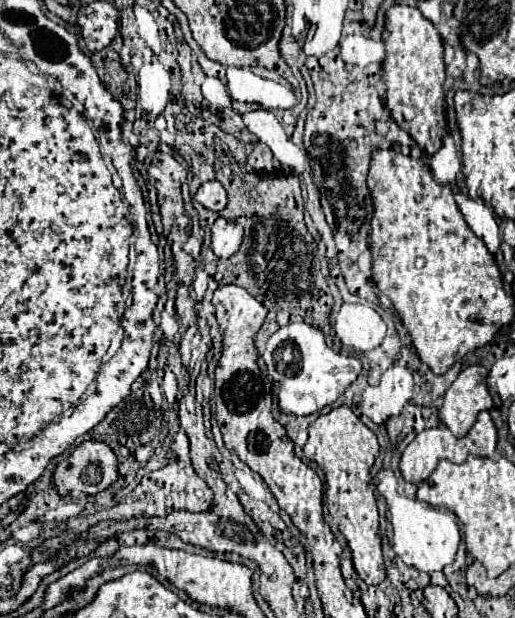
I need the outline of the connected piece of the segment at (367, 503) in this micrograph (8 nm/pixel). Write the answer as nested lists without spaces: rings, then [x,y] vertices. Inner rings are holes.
[[[343,405],[331,409],[327,415],[319,415],[317,421],[311,423],[303,453],[325,471],[327,507],[339,525],[339,533],[347,539],[347,545],[353,553],[355,571],[367,585],[379,585],[385,579],[385,563],[381,557],[375,485],[371,483],[369,475],[369,469],[379,453],[375,433],[365,427],[349,407]]]

